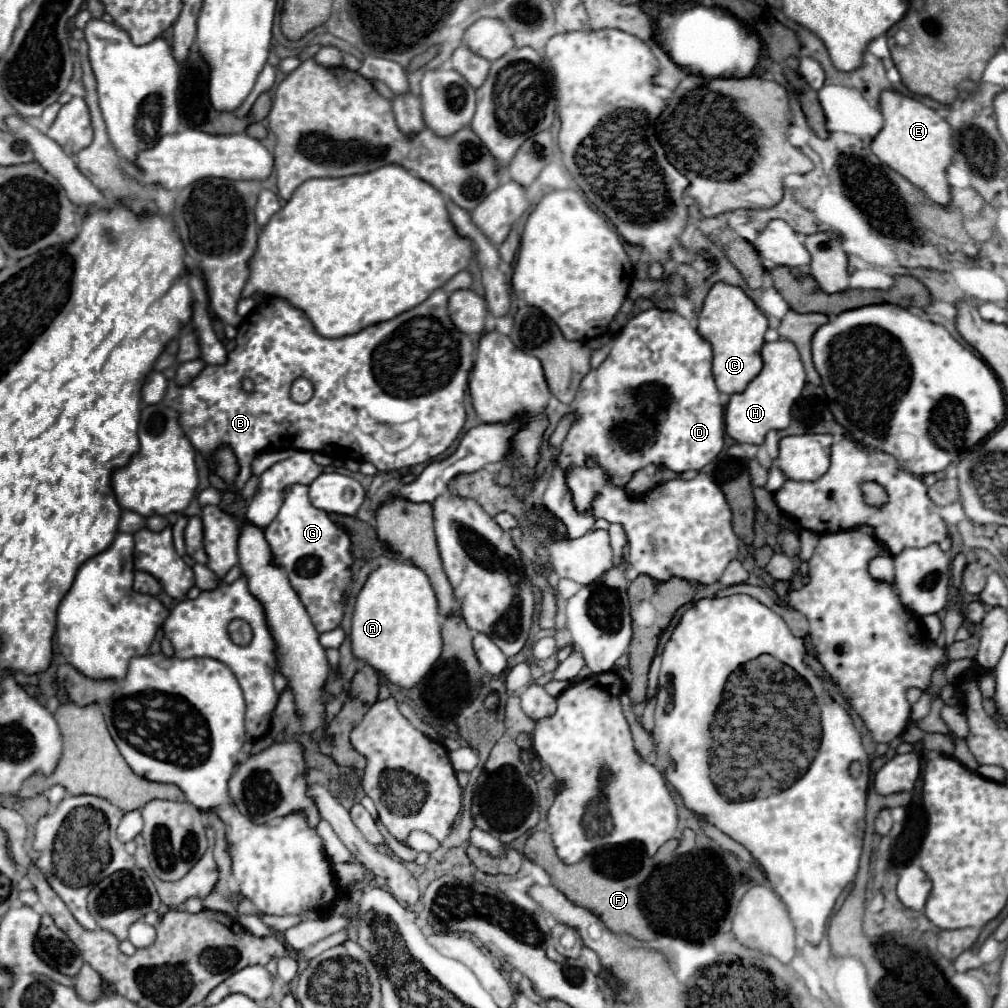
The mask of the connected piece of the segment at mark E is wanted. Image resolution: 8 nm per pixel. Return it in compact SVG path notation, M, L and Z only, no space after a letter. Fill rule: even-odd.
M897 91L881 93L881 113L885 117L885 127L871 143L873 153L901 177L923 189L933 203L943 207L949 205L951 189L947 183L947 167L953 163L955 155L949 123L921 101L903 97Z

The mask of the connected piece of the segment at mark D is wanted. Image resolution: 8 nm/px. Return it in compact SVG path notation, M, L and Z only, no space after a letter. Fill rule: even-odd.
M649 309L639 315L635 315L623 331L615 337L609 357L597 367L591 369L585 379L579 385L577 397L571 403L571 407L577 409L577 421L573 421L561 453L557 455L557 469L553 471L553 477L547 485L543 507L551 513L553 519L561 521L565 525L565 539L577 539L583 537L595 523L591 513L577 513L571 503L571 493L563 483L565 467L569 465L585 465L585 459L589 455L597 457L597 465L605 467L617 485L625 485L631 475L649 463L653 465L665 465L675 473L683 473L689 469L701 471L707 463L711 463L723 449L723 435L725 435L725 415L723 415L723 403L721 393L715 387L713 373L711 373L711 345L689 325L687 319L683 319L679 313L673 311L659 311ZM659 385L661 393L669 393L669 399L663 401L659 395L651 393L649 387ZM627 425L647 425L651 427L651 435L645 439L641 447L625 447L621 441L621 433Z

